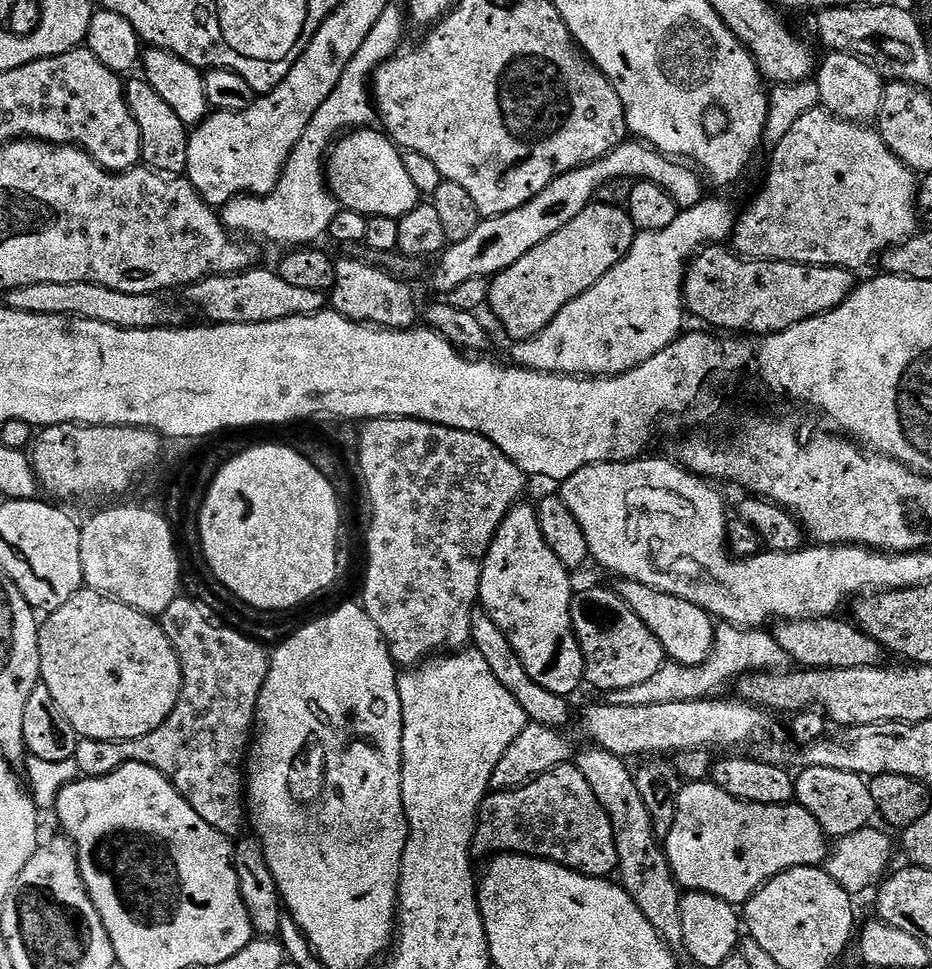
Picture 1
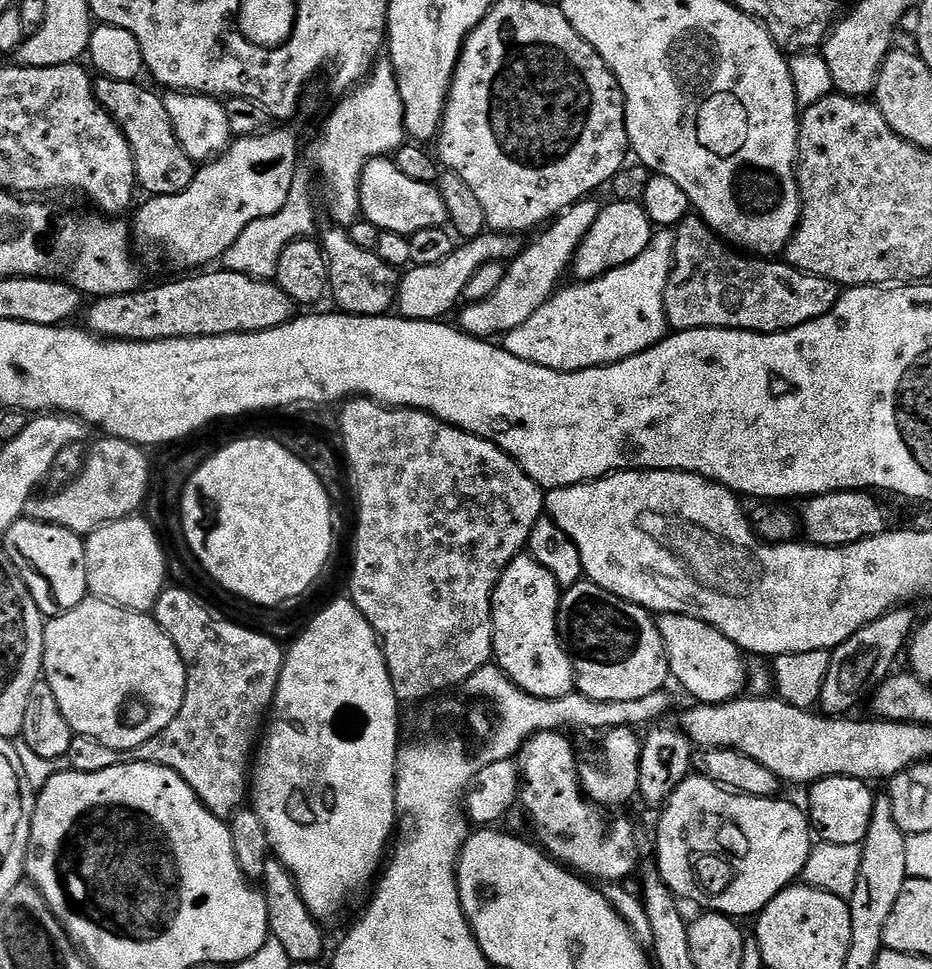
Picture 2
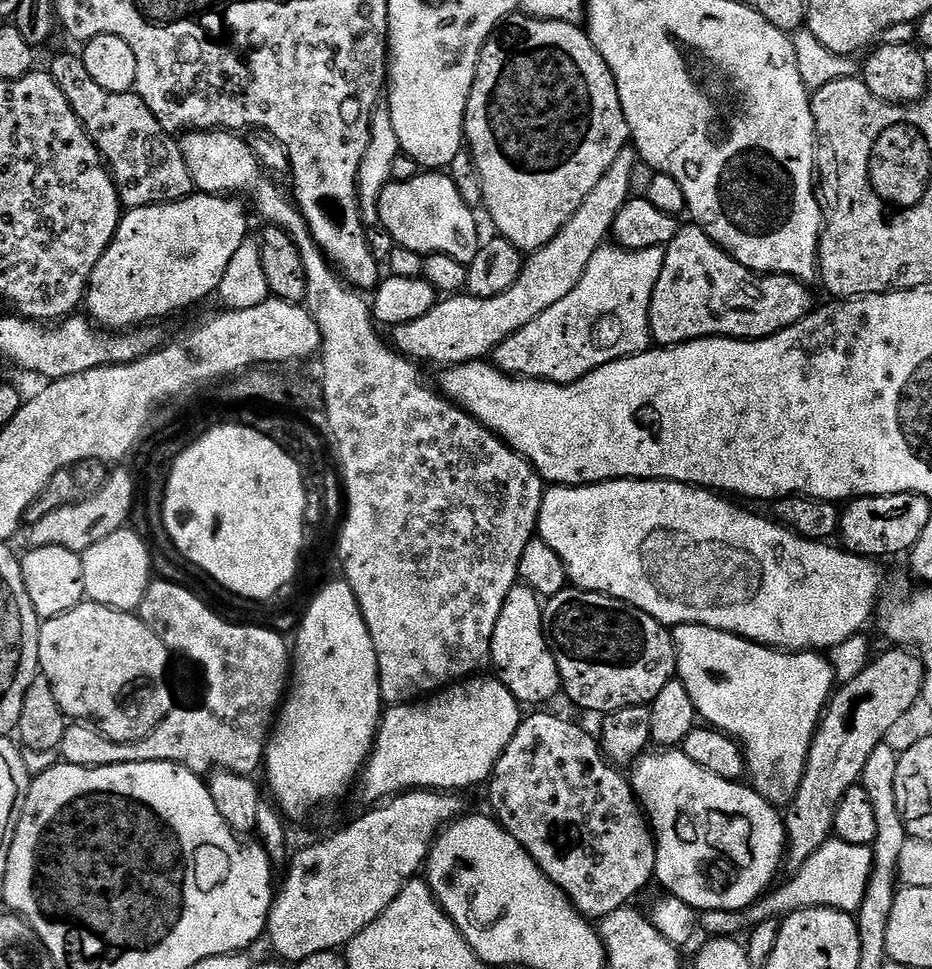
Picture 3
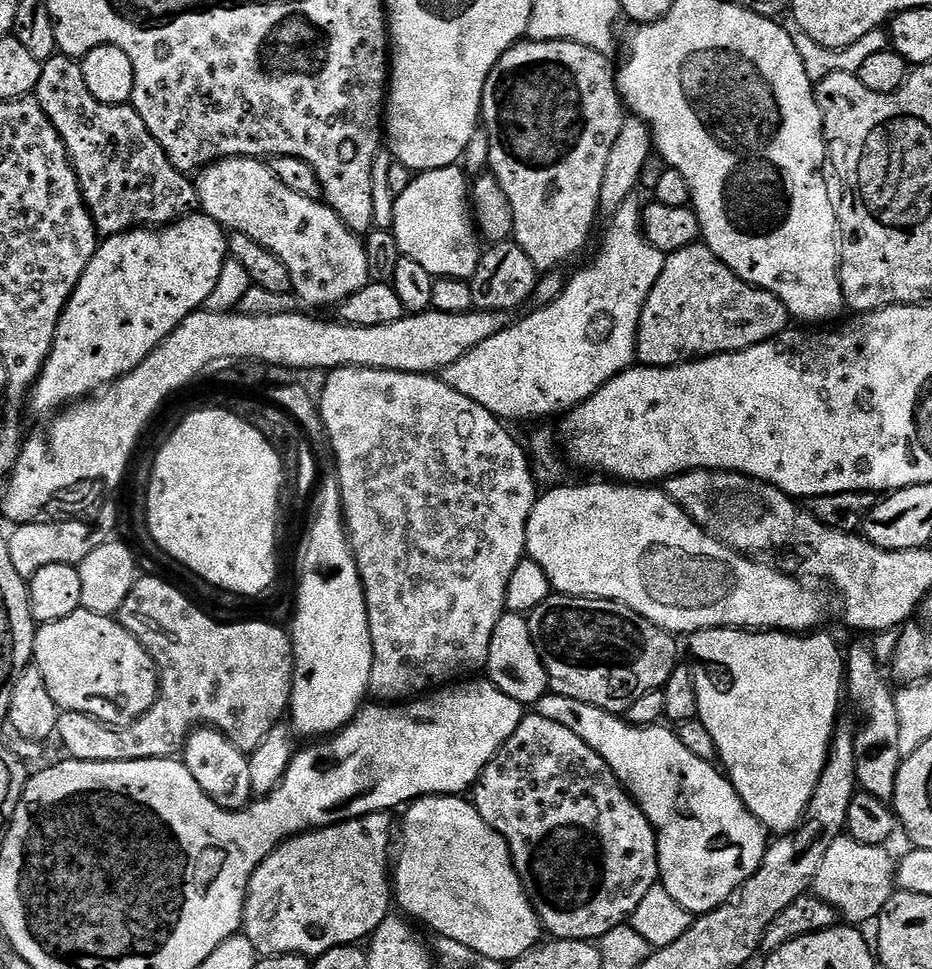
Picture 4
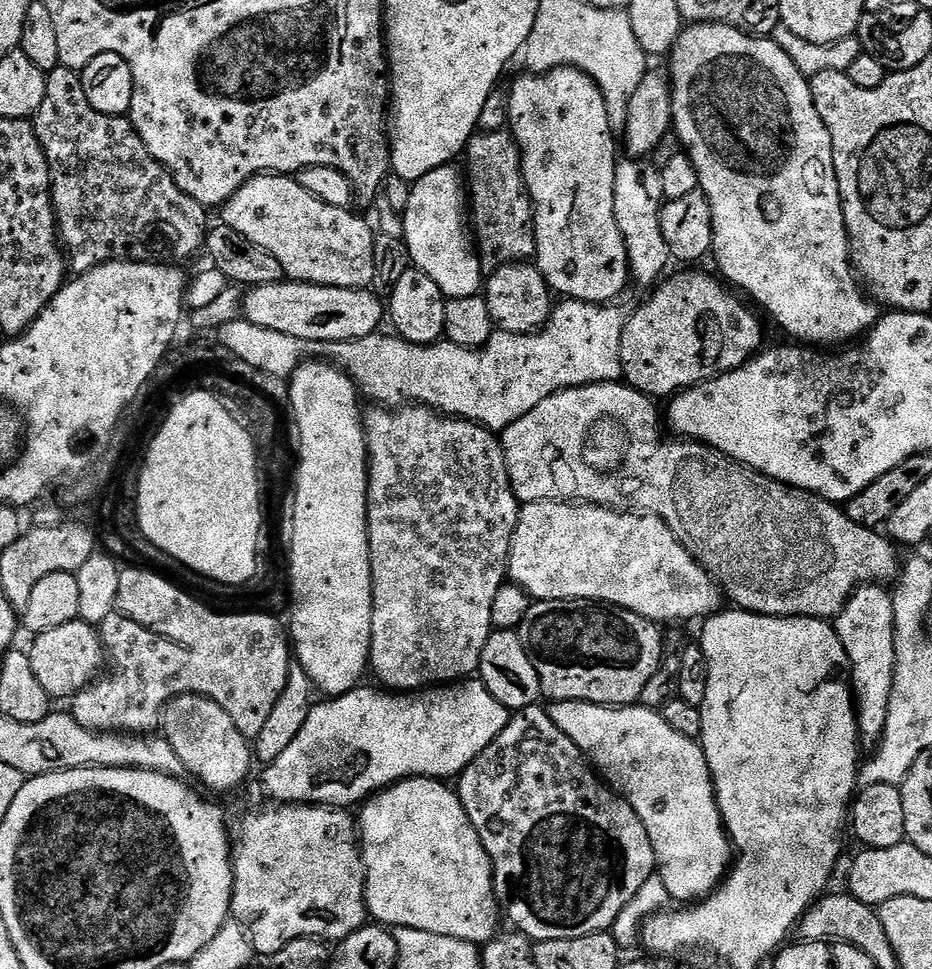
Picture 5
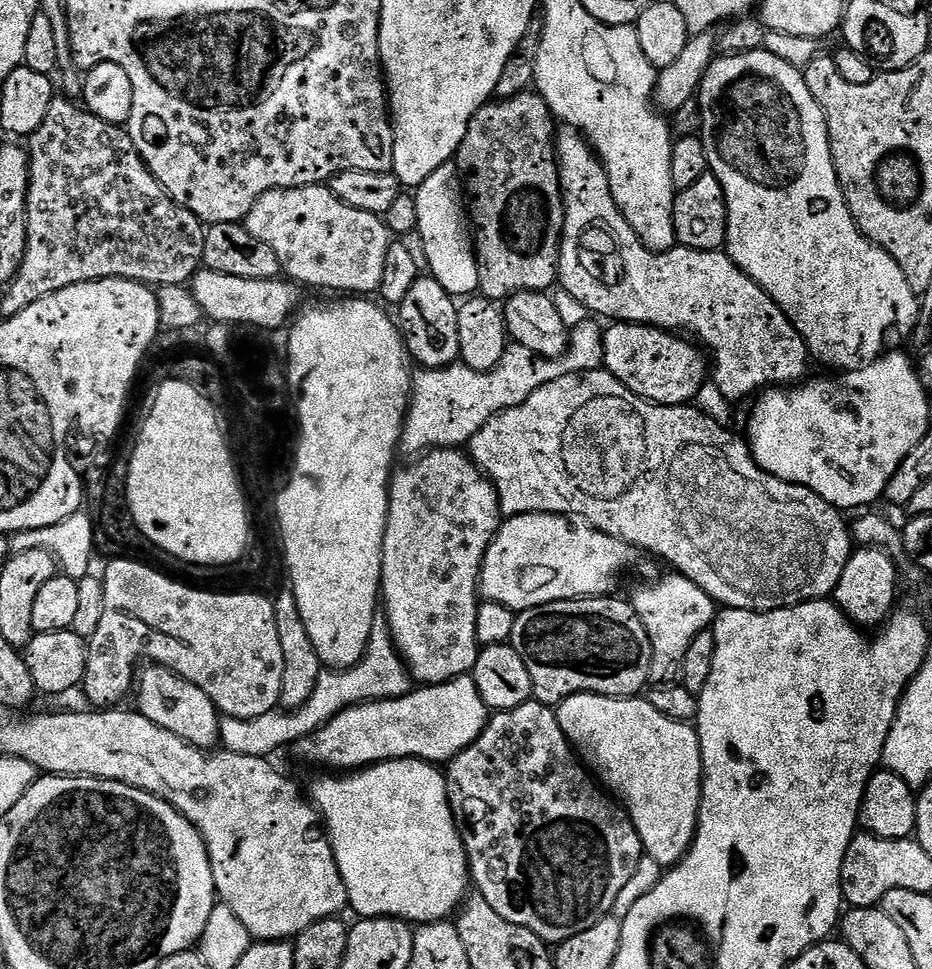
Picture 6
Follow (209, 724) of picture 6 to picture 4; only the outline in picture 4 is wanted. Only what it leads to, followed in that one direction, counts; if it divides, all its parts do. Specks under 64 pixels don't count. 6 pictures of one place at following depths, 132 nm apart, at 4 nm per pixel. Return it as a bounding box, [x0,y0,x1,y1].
[182,726,253,812]

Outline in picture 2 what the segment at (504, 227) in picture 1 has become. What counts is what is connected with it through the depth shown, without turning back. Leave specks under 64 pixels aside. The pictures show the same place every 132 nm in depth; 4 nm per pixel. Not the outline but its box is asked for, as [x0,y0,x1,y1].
[396,230,522,321]

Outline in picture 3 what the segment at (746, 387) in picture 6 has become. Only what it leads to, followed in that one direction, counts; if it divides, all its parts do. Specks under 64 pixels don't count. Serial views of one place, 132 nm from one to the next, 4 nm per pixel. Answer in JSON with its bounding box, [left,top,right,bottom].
[464,14,630,254]

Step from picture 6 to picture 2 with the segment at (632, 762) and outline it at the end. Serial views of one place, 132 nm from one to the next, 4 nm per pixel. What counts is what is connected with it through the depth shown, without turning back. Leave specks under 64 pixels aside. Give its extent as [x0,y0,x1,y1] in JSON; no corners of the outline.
[654,774,814,918]

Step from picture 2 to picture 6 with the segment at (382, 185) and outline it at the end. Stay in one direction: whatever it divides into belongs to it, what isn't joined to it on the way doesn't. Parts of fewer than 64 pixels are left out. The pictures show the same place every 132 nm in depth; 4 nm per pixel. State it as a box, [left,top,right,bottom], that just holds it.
[414,163,479,298]

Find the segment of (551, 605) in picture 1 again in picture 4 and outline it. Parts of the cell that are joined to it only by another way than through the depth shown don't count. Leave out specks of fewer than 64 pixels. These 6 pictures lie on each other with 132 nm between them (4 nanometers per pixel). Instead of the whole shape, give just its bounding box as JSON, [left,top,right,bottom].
[486,611,549,706]

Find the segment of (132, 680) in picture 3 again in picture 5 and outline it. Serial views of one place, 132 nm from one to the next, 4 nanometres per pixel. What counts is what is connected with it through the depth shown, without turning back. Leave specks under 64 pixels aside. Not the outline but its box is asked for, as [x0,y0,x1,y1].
[30,618,106,697]

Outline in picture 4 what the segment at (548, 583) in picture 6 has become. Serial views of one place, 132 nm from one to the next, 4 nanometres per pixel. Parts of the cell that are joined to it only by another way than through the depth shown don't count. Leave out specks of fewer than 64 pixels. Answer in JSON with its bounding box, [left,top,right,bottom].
[527,484,824,634]

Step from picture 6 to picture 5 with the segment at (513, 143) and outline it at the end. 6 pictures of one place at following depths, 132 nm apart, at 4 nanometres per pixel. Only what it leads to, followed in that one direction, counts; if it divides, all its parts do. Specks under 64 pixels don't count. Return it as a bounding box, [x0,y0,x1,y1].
[466,131,536,270]

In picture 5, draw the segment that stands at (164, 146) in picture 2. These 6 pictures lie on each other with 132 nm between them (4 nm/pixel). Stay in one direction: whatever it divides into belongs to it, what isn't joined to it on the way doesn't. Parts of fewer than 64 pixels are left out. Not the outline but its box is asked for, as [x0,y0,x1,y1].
[34,67,210,273]

